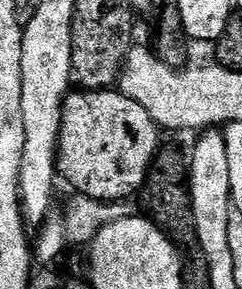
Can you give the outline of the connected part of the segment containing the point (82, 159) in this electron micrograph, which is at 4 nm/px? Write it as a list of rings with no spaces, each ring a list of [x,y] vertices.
[[[80,89],[70,90],[69,94],[65,96],[65,103],[61,107],[61,132],[57,138],[57,173],[63,180],[66,179],[71,186],[74,187],[78,196],[85,196],[91,199],[98,199],[102,201],[125,201],[128,200],[128,195],[133,195],[142,190],[149,178],[149,171],[153,165],[153,160],[159,154],[159,146],[157,142],[160,141],[162,132],[159,130],[157,123],[151,117],[151,113],[147,113],[147,109],[143,109],[143,105],[139,105],[139,101],[131,101],[131,97],[122,95],[120,90],[110,89],[108,91],[82,91]]]

